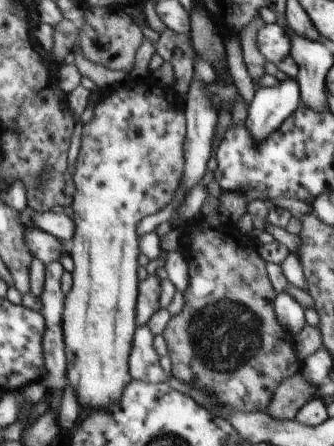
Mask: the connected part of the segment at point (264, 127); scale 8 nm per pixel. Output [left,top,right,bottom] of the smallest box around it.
[245,79,301,144]

